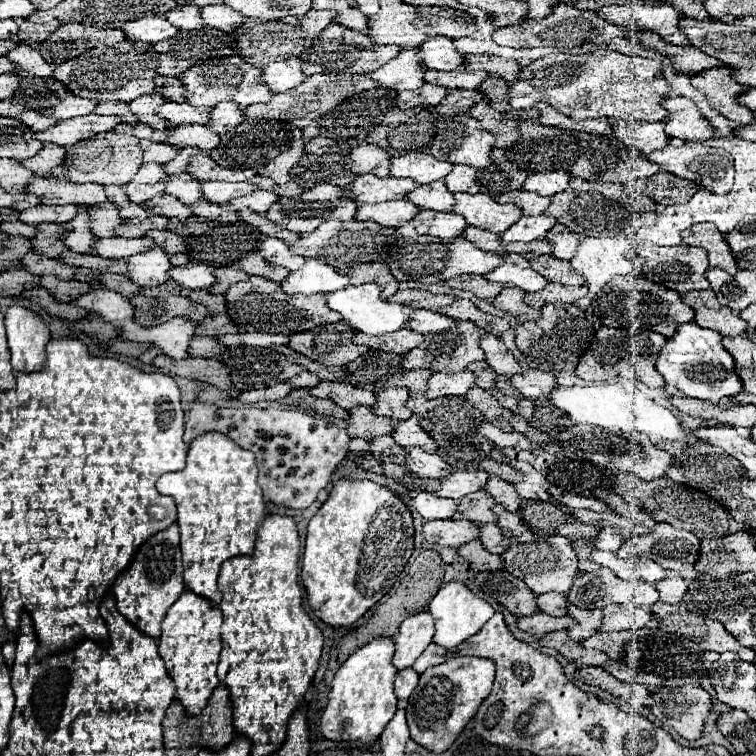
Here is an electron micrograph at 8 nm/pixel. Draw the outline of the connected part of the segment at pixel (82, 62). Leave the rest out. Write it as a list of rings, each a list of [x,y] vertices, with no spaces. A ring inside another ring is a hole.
[[[118,42],[114,46],[96,46],[86,54],[64,62],[54,68],[54,80],[62,82],[68,92],[88,98],[88,100],[112,100],[112,102],[130,102],[138,96],[152,94],[154,86],[154,72],[158,68],[158,54],[152,50],[150,44],[144,42]]]

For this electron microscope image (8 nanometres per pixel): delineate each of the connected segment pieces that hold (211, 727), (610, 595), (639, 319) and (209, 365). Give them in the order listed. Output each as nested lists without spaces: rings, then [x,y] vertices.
[[[218,686],[200,716],[188,716],[186,710],[180,706],[180,702],[174,700],[166,710],[162,726],[164,726],[164,750],[166,750],[164,754],[198,754],[198,750],[212,750],[212,752],[222,750],[234,740],[232,704],[228,690],[224,686]]]
[[[600,568],[596,572],[578,574],[572,588],[566,592],[566,600],[588,610],[602,610],[608,604],[636,608],[652,606],[652,602],[658,600],[658,592],[652,584],[642,580],[620,580],[610,570]]]
[[[616,276],[614,286],[616,286],[616,302],[618,302],[618,306],[622,306],[622,310],[626,310],[626,328],[644,326],[652,332],[658,332],[658,334],[670,338],[678,324],[694,320],[694,310],[690,310],[690,306],[686,306],[682,302],[678,292],[666,290],[664,286],[658,286],[650,280],[646,280],[644,276],[638,276],[638,278]]]
[[[156,356],[152,360],[152,366],[160,368],[166,374],[176,374],[176,376],[184,376],[190,380],[198,380],[198,382],[206,382],[216,386],[218,390],[228,390],[230,388],[230,376],[228,370],[222,362],[218,360],[208,360],[208,358],[182,358],[182,360],[172,360],[162,356]]]

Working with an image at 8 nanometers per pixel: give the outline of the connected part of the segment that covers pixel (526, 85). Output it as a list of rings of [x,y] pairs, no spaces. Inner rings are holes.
[[[612,50],[590,54],[548,54],[518,72],[518,82],[508,86],[510,106],[514,110],[546,102],[560,114],[574,120],[586,118],[624,118],[632,122],[658,122],[666,116],[660,102],[668,84],[660,74],[660,62],[648,58],[630,58]]]

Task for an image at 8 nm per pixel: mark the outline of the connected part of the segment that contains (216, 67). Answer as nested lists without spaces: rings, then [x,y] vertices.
[[[224,56],[208,62],[200,62],[184,70],[178,80],[184,86],[184,100],[192,106],[216,106],[218,102],[236,102],[238,106],[250,106],[258,102],[268,102],[270,90],[258,86],[260,70],[244,62],[240,56]]]

